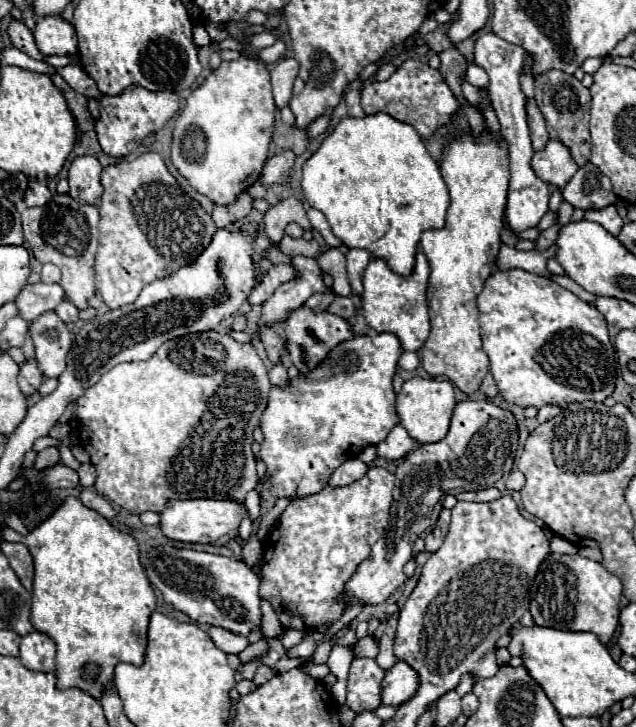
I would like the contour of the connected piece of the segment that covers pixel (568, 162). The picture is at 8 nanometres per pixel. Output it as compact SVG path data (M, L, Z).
M549 140L543 150L537 150L533 154L531 168L543 182L563 188L579 166L575 164L569 150L561 142Z

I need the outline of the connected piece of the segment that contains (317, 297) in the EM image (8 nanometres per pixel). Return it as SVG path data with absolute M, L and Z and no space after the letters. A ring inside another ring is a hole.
M333 290L317 292L317 294L313 294L313 296L307 300L307 306L317 308L317 312L321 312L321 310L325 310L325 308L333 302L333 298L335 298L335 292L333 292Z

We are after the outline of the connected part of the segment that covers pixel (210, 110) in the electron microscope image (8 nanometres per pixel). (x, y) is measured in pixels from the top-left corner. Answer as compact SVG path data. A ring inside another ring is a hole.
M241 54L239 60L221 62L221 66L213 70L203 80L203 84L197 90L193 90L191 96L185 100L185 108L177 116L173 130L171 162L197 192L205 194L215 204L227 206L233 204L241 192L245 192L251 184L259 180L259 174L267 160L273 130L275 130L275 102L271 96L267 64Z

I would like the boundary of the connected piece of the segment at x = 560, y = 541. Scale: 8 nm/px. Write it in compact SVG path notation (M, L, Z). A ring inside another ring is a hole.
M553 536L551 552L557 552L557 554L577 554L577 546L571 544L569 540L561 538L561 536Z

